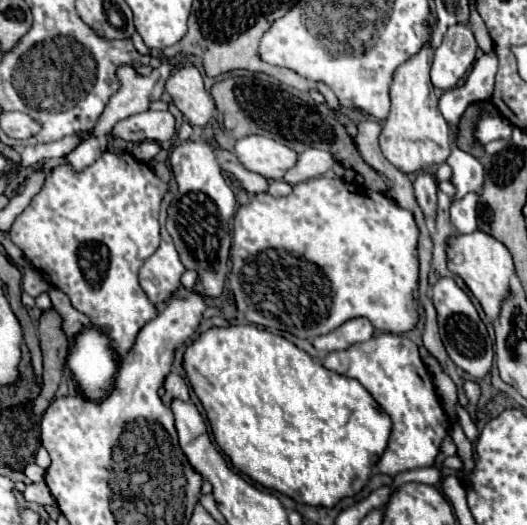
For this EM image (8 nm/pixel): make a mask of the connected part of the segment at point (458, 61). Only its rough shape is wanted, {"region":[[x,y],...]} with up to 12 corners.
{"region":[[465,24],[449,26],[435,50],[431,82],[451,90],[473,66],[477,42]]}

